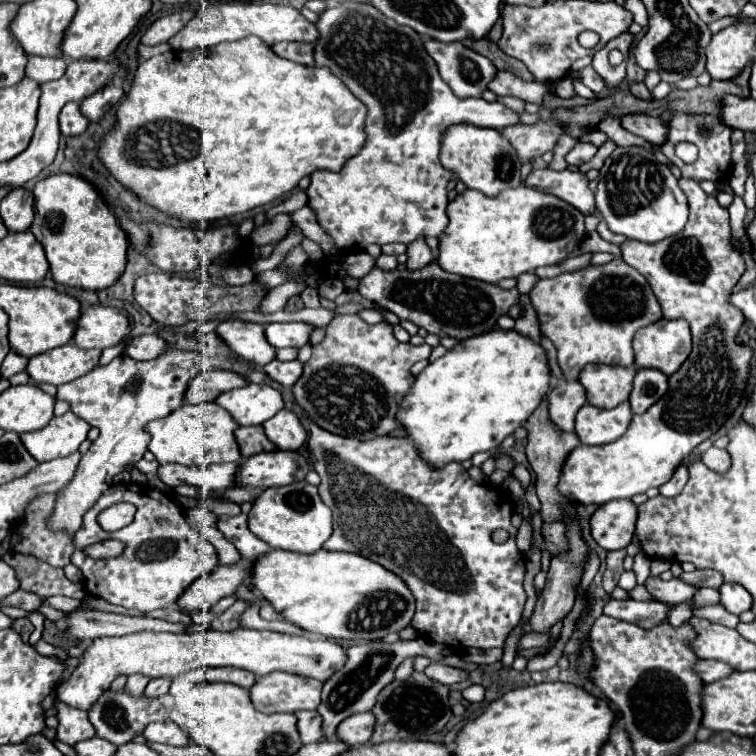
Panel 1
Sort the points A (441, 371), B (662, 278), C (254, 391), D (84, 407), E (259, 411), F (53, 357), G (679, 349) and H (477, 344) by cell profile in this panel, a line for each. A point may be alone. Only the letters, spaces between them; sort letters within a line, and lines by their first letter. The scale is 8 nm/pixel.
A H
B
C E
D
F
G

